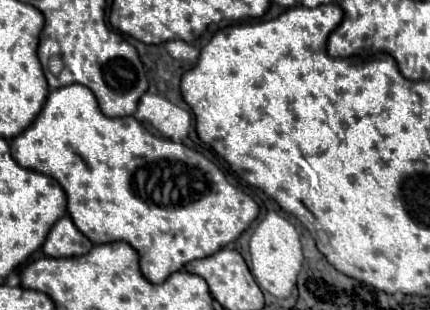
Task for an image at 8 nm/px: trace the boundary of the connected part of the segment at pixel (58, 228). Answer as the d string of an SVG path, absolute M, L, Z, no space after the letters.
M64 215L54 223L42 249L48 257L74 257L88 253L92 247L94 243L72 223L68 215Z

